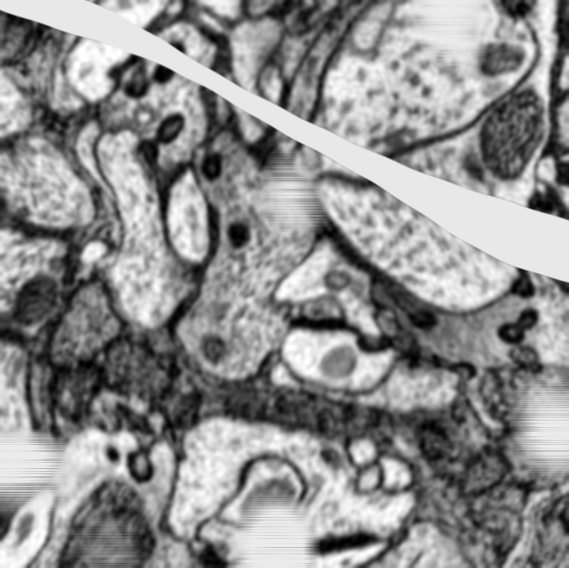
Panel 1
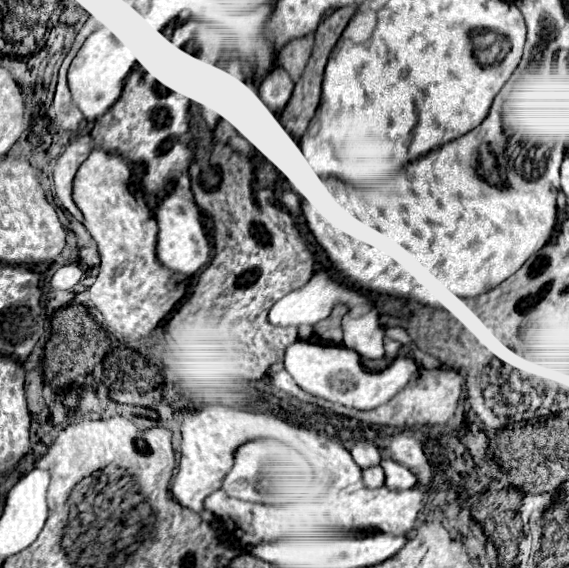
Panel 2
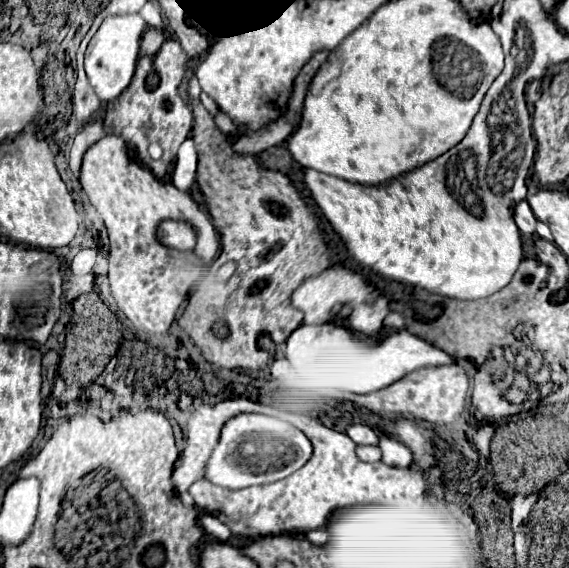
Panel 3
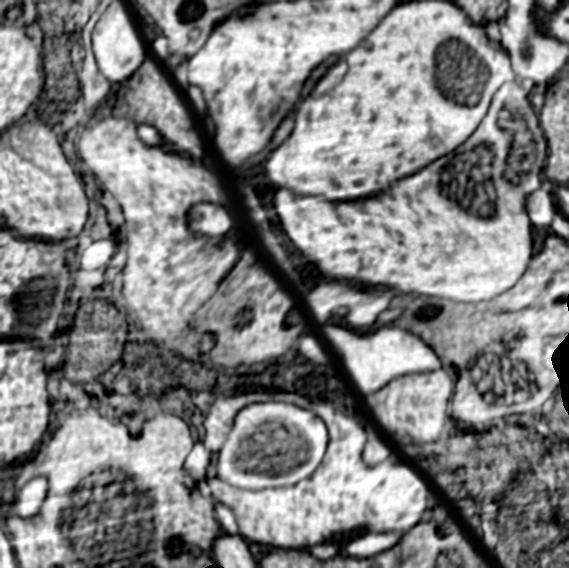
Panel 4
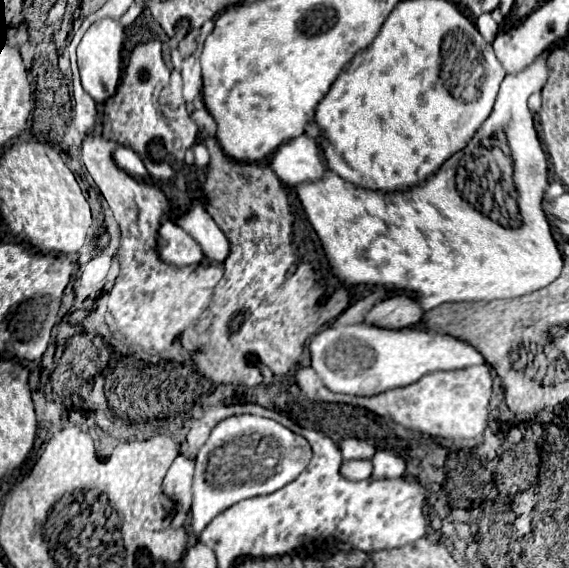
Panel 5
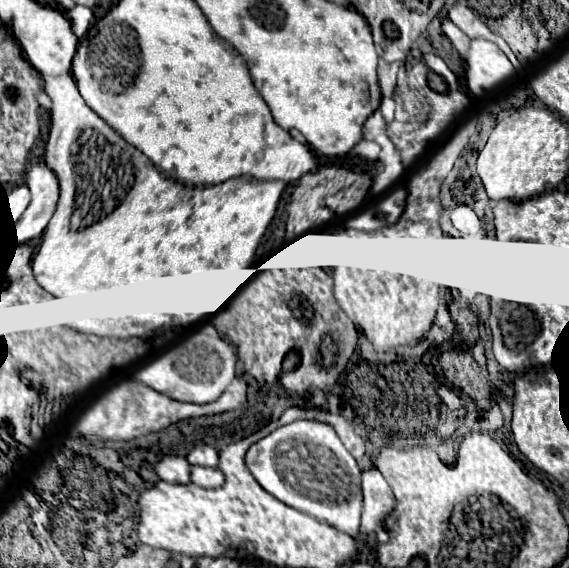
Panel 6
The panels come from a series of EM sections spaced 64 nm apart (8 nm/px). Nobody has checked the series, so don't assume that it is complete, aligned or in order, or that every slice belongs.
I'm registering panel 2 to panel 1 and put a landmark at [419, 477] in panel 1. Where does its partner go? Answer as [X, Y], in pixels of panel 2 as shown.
[427, 477]

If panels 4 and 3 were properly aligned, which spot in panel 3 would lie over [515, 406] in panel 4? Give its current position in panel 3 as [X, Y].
[541, 400]

